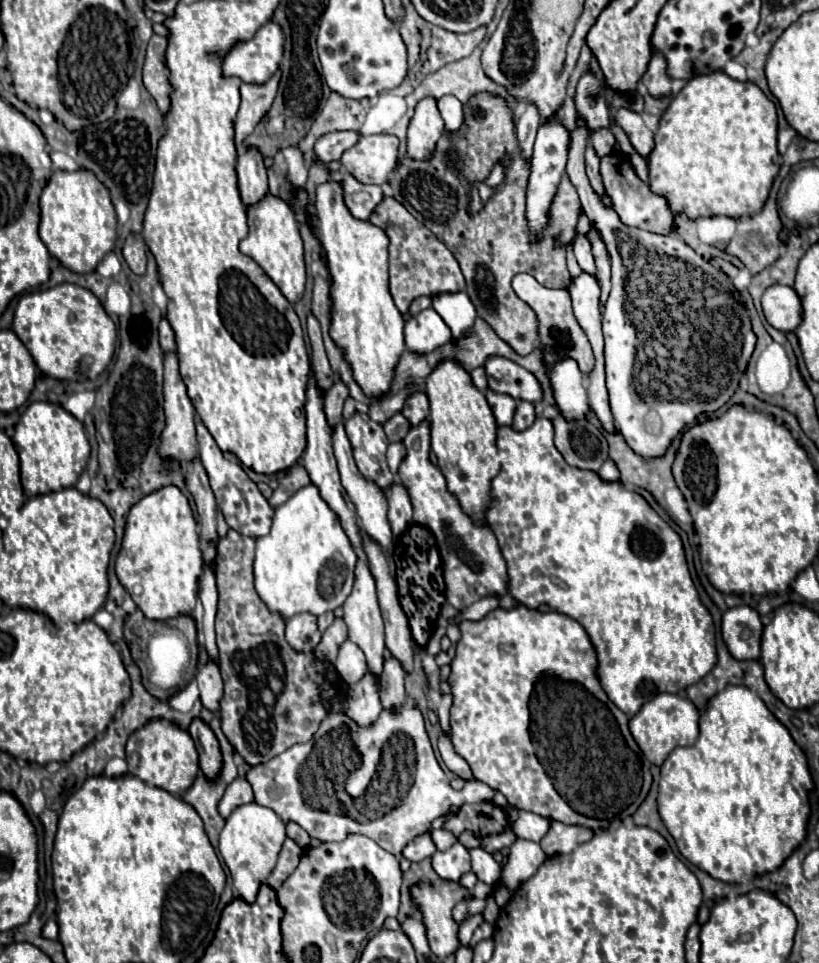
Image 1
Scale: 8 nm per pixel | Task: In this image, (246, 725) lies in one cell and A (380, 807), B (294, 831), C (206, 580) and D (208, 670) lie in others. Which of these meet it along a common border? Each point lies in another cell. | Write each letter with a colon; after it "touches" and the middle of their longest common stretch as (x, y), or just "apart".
A: touches (293, 745)
B: apart
C: touches (216, 615)
D: touches (223, 688)

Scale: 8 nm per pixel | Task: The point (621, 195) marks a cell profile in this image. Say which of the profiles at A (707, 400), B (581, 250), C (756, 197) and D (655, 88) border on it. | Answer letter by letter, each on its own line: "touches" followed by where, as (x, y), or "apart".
A: touches (636, 226)
B: apart
C: touches (662, 197)
D: apart

